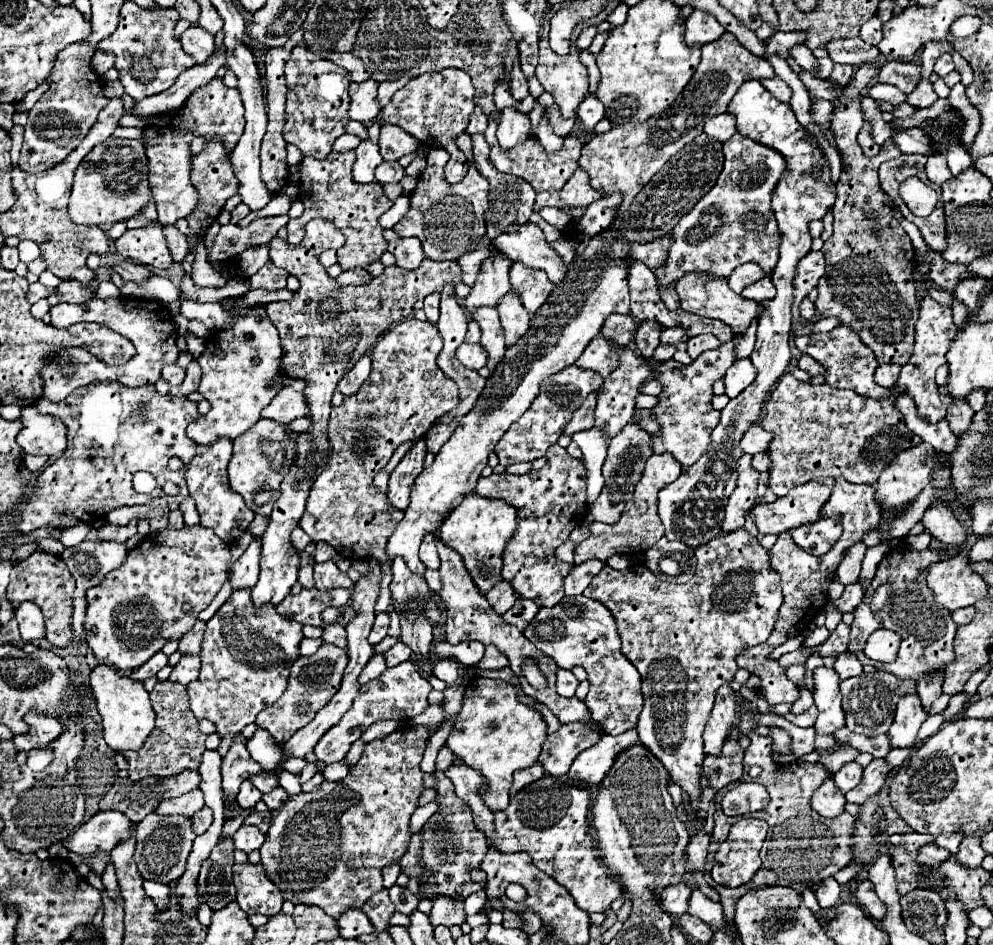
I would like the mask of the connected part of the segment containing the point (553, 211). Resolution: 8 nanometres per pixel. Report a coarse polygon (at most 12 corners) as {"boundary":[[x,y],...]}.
{"boundary":[[544,207],[539,214],[560,231],[571,218],[554,207]]}

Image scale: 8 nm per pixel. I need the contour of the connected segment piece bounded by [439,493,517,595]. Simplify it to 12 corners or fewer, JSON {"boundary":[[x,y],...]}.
{"boundary":[[467,495],[439,529],[479,593],[501,581],[517,527],[505,501]]}

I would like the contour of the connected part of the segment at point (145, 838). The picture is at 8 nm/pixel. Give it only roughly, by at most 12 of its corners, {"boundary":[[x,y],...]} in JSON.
{"boundary":[[151,813],[137,823],[135,865],[169,885],[185,873],[191,819]]}

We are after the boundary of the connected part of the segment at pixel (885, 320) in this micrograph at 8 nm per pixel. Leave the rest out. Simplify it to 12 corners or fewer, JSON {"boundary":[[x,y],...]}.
{"boundary":[[861,65],[833,103],[843,173],[821,249],[821,317],[905,365],[919,313],[911,239],[857,143]]}

